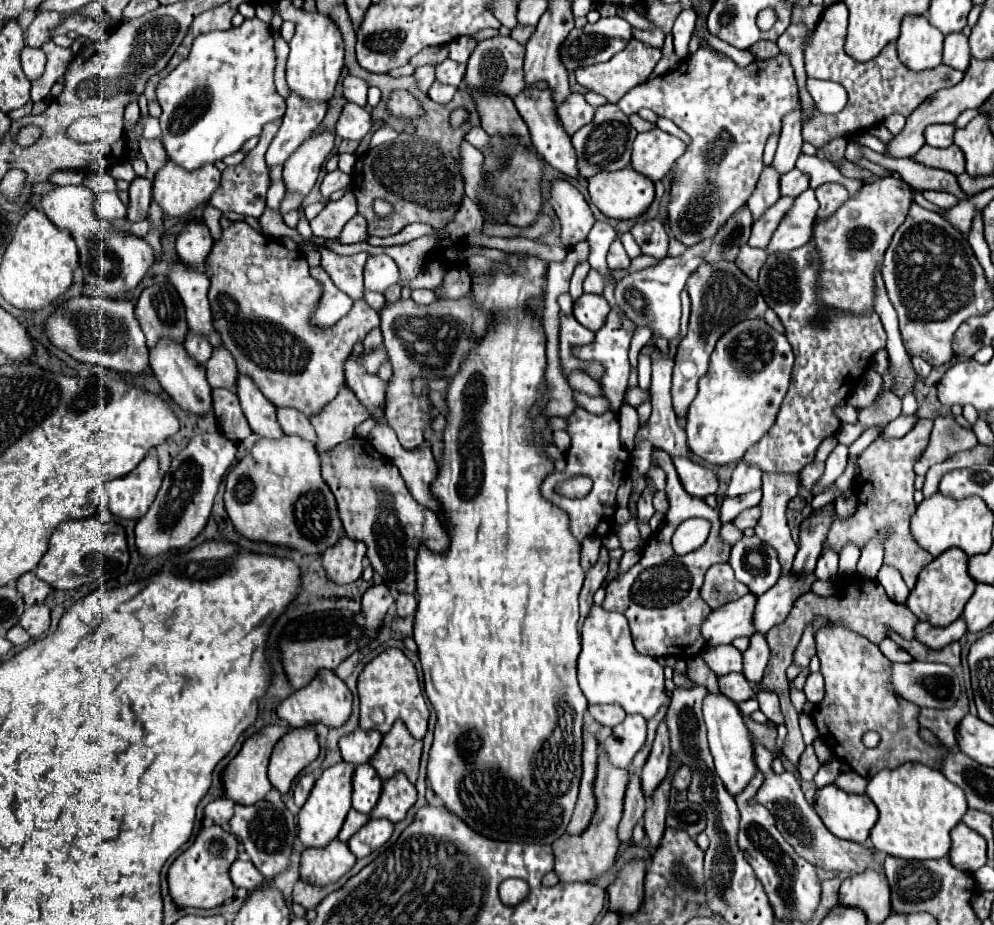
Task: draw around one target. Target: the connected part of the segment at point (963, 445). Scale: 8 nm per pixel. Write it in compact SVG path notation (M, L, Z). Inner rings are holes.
M935 417L931 441L921 455L919 463L915 463L915 473L925 475L927 469L935 463L949 459L959 451L973 449L977 445L977 437L971 429L961 427L953 417Z

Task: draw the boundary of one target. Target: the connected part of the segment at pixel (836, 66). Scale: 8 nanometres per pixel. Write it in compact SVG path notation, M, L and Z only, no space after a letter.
M845 3L829 5L823 11L815 31L811 33L811 37L805 45L807 75L841 83L845 87L845 91L849 93L849 101L839 115L821 115L819 111L813 111L813 119L807 121L807 115L803 113L803 139L813 143L815 147L821 147L823 143L827 143L829 139L835 139L835 137L847 139L855 133L867 131L867 129L879 125L887 115L893 115L893 113L909 117L927 97L931 97L939 89L953 87L963 79L961 71L951 69L947 65L937 65L935 69L927 69L921 73L907 69L897 59L895 43L889 43L877 55L877 59L871 59L865 63L851 59L843 51L843 43L845 43L845 35L847 35L847 15L849 15L849 11L847 11Z

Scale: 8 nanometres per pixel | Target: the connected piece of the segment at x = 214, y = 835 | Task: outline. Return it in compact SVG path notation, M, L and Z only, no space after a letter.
M211 825L201 829L195 843L179 855L167 873L169 895L173 897L175 905L179 907L199 907L199 909L213 909L223 905L225 899L233 897L233 883L229 877L229 867L237 859L237 839L221 829L219 825Z

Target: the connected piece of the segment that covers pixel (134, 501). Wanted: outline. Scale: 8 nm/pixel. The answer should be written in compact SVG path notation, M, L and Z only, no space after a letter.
M147 455L129 475L107 483L109 511L121 519L141 519L161 487L159 461Z

